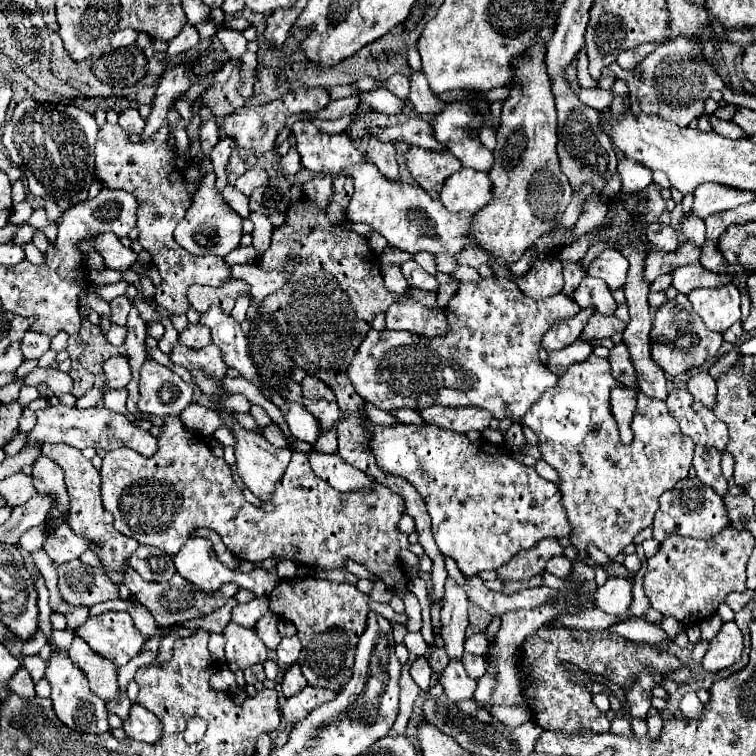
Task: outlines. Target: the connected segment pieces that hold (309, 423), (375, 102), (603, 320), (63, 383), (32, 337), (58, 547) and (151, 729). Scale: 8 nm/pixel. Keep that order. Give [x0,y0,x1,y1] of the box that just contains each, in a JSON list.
[[264,387,320,445],[360,87,404,115],[580,315,624,343],[22,367,74,393],[22,331,50,359],[44,523,88,563],[124,703,162,743]]

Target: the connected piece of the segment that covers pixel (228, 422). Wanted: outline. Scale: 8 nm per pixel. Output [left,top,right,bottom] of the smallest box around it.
[216,407,292,501]

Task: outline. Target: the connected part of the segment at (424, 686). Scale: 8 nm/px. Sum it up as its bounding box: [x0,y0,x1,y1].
[410,657,432,691]

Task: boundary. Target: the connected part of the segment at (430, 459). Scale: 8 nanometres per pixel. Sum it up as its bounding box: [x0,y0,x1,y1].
[366,423,572,575]

